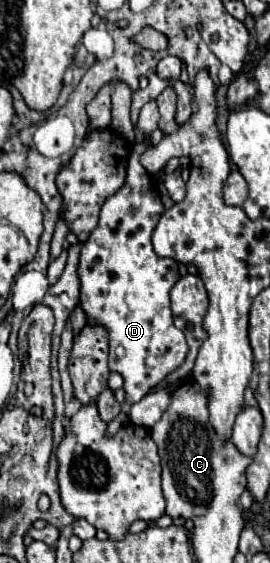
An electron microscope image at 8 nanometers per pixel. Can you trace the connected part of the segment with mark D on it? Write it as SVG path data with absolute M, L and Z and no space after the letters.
M148 142L132 148L126 184L104 202L98 226L88 242L82 244L78 264L80 306L90 322L102 324L108 330L108 366L124 378L126 410L182 366L188 354L186 338L174 326L170 312L170 290L180 278L178 264L170 258L158 258L150 240L164 206L148 172L140 164L140 156L148 148Z

